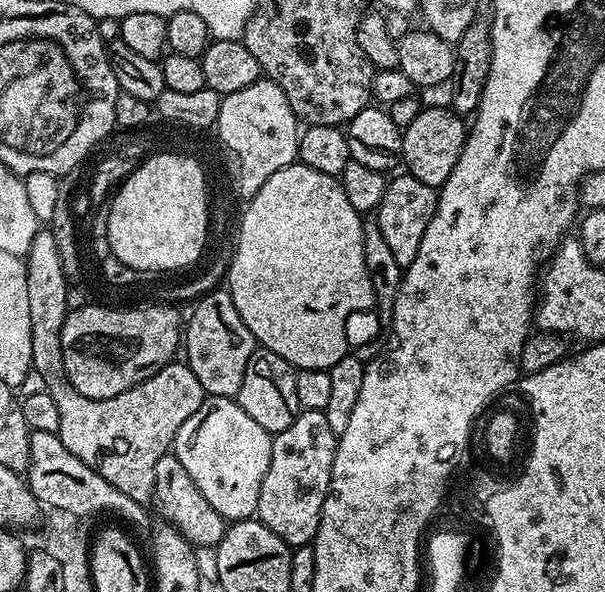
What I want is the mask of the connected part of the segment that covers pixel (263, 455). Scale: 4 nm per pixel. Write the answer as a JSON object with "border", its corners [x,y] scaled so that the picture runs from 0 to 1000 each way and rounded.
{"border":[[[339,671],[337,679],[294,723],[294,736],[288,748],[288,765],[291,775],[314,797],[314,811],[327,818],[327,831],[340,838],[340,846],[360,865],[372,878],[395,878],[413,875],[421,870],[426,858],[426,831],[433,831],[433,811],[440,804],[440,791],[446,791],[446,770],[450,769],[451,735],[433,723],[433,716],[420,716],[407,696],[400,696],[395,679],[388,672],[354,672]]]}

